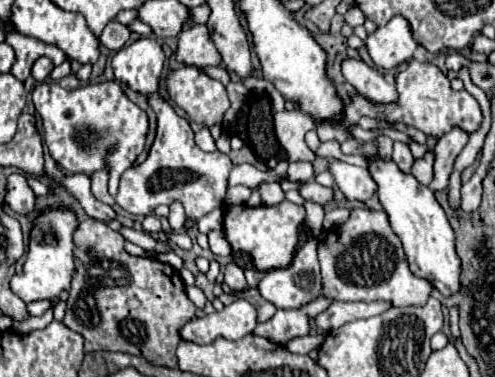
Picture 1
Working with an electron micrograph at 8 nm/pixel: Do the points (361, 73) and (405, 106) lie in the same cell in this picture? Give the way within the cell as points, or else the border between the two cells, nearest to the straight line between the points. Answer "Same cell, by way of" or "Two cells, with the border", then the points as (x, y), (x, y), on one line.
Two cells, with the border (358, 95), (364, 96), (374, 103), (392, 104), (399, 97), (394, 81)

